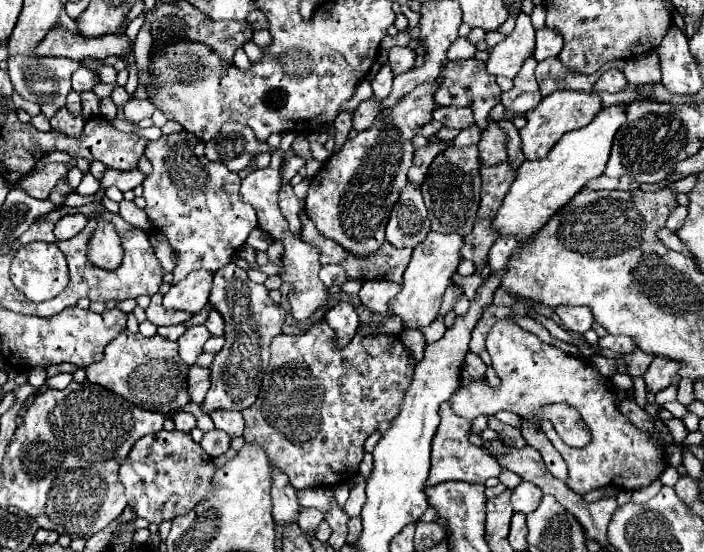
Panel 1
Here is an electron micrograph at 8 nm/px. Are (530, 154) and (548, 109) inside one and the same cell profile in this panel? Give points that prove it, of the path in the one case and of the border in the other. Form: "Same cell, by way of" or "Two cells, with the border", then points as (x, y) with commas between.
Same cell, by way of (530, 153), (552, 124)

